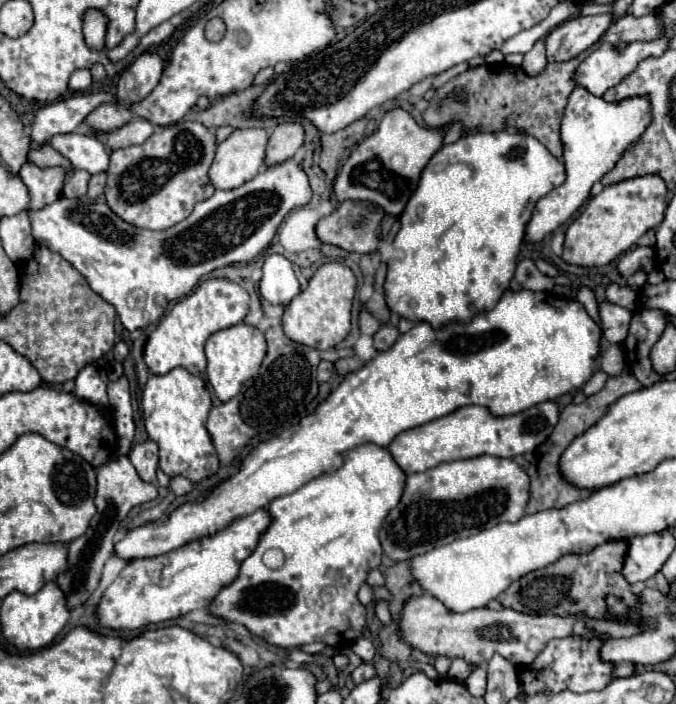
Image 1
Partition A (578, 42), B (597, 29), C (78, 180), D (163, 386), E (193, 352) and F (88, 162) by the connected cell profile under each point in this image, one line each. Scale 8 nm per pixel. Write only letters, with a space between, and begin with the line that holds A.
A B
C
D
E
F

